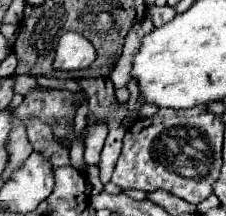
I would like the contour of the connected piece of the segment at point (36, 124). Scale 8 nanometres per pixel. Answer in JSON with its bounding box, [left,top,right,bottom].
[26,119,70,167]

